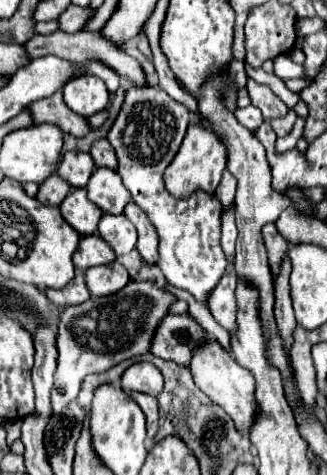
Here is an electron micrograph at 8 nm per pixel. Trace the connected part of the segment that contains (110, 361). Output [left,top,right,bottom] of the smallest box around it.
[53,282,177,412]

